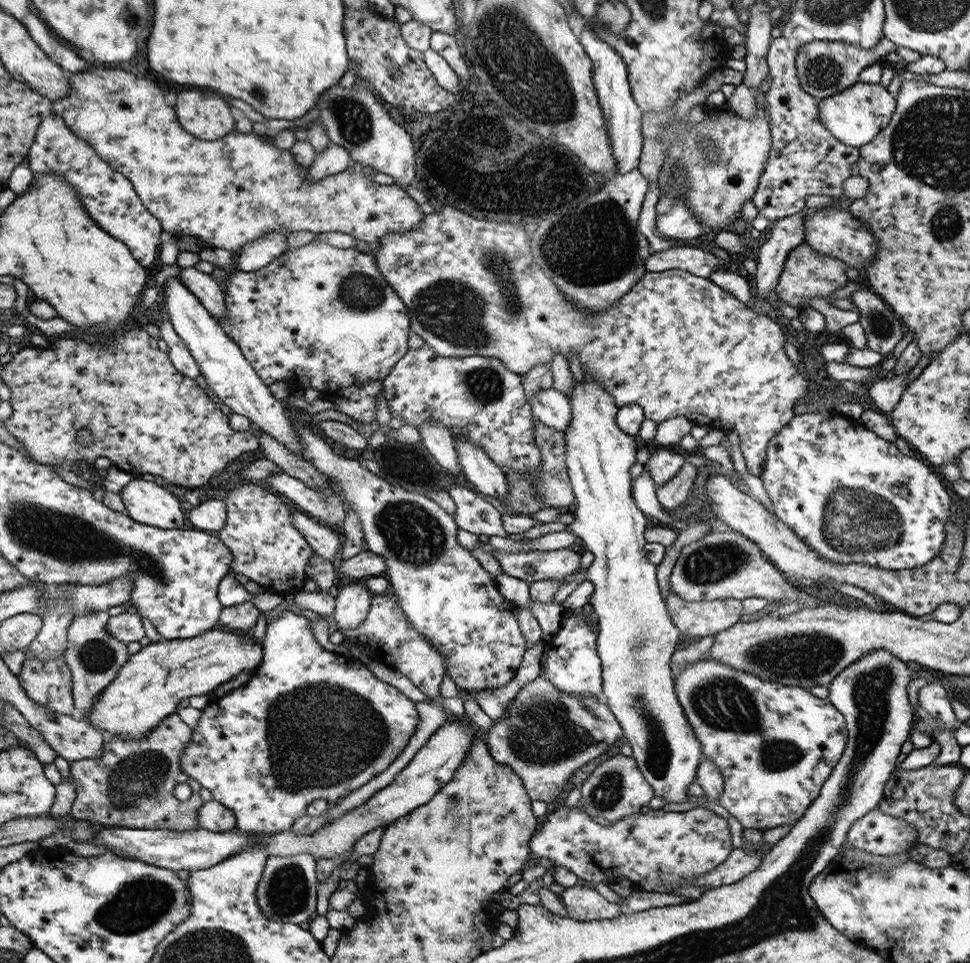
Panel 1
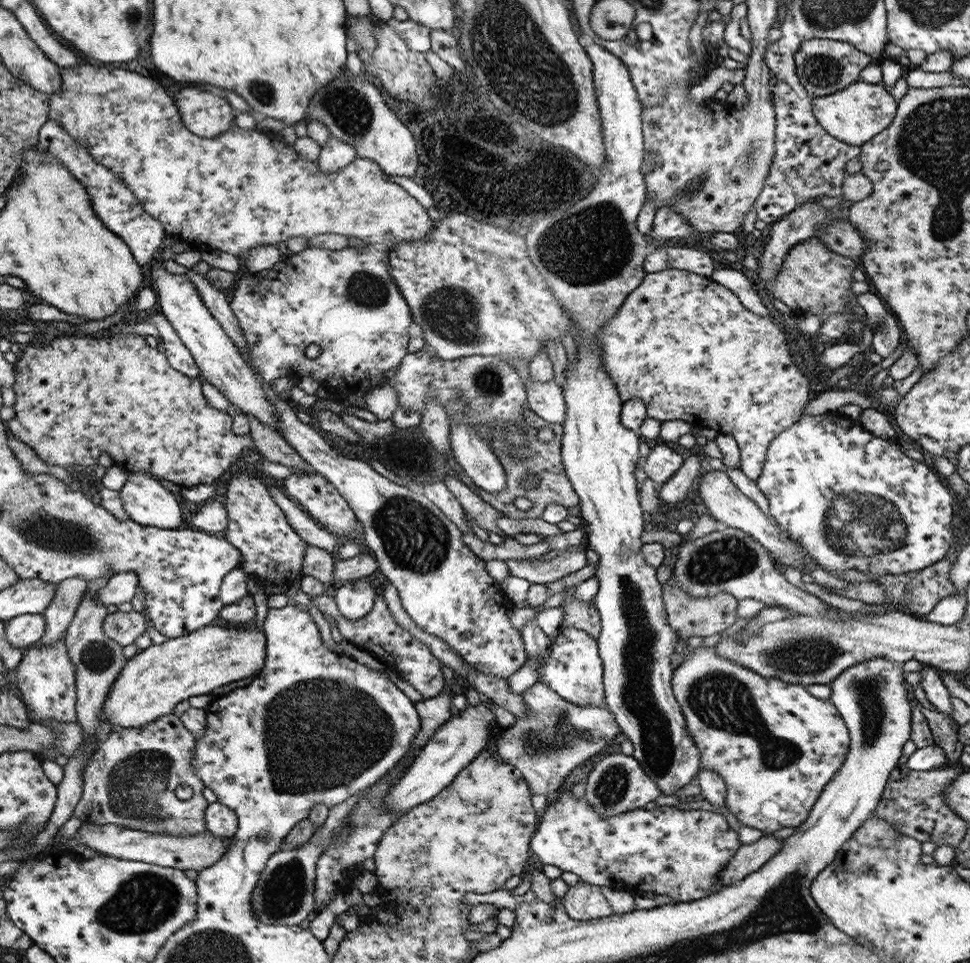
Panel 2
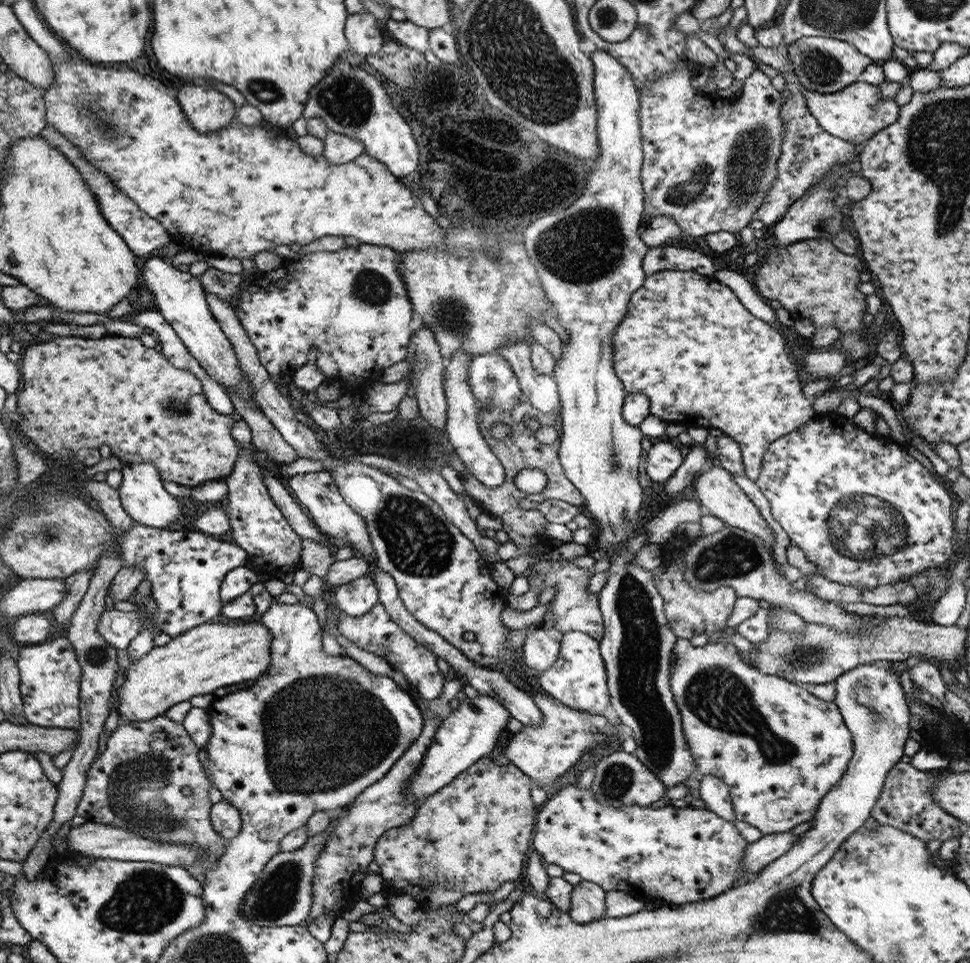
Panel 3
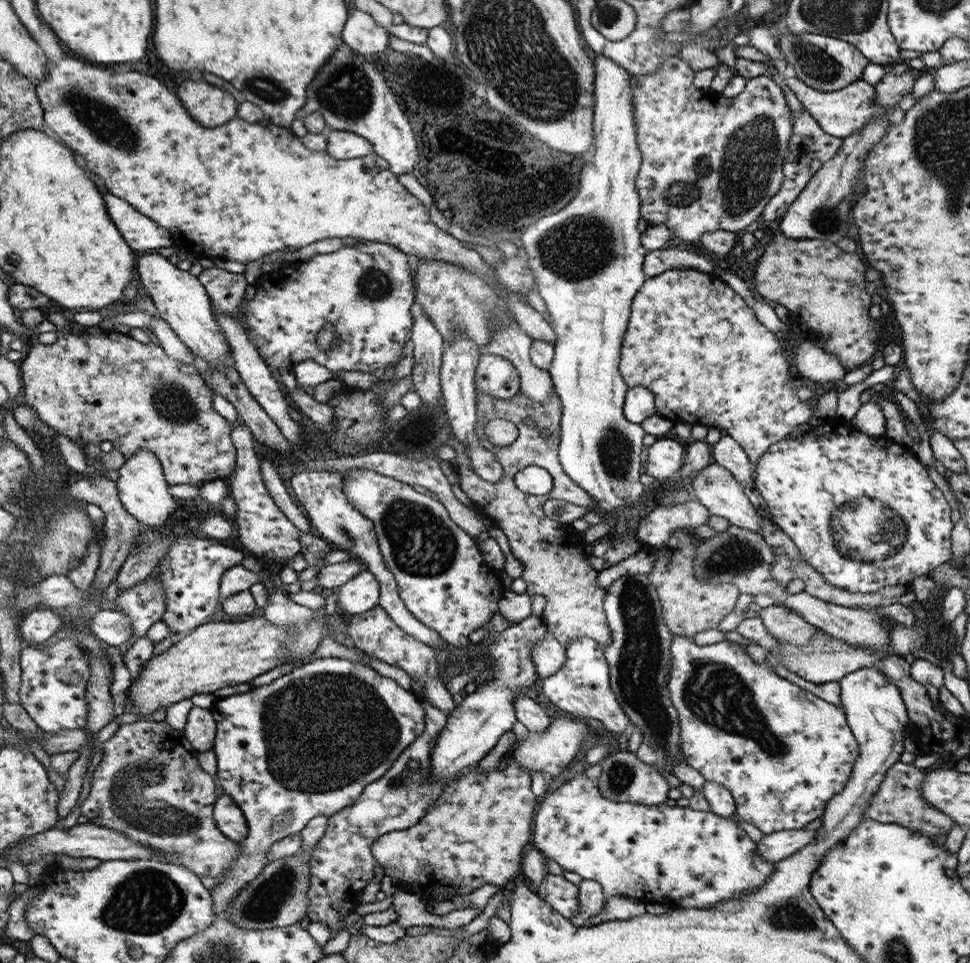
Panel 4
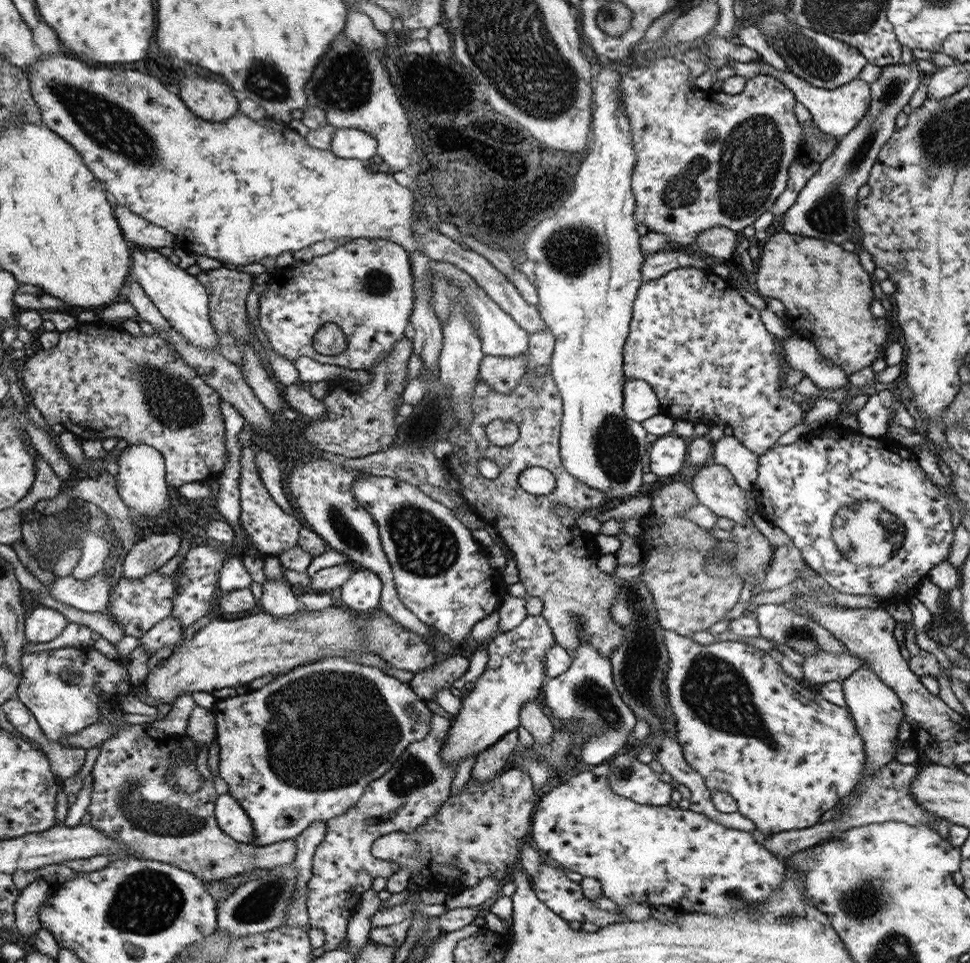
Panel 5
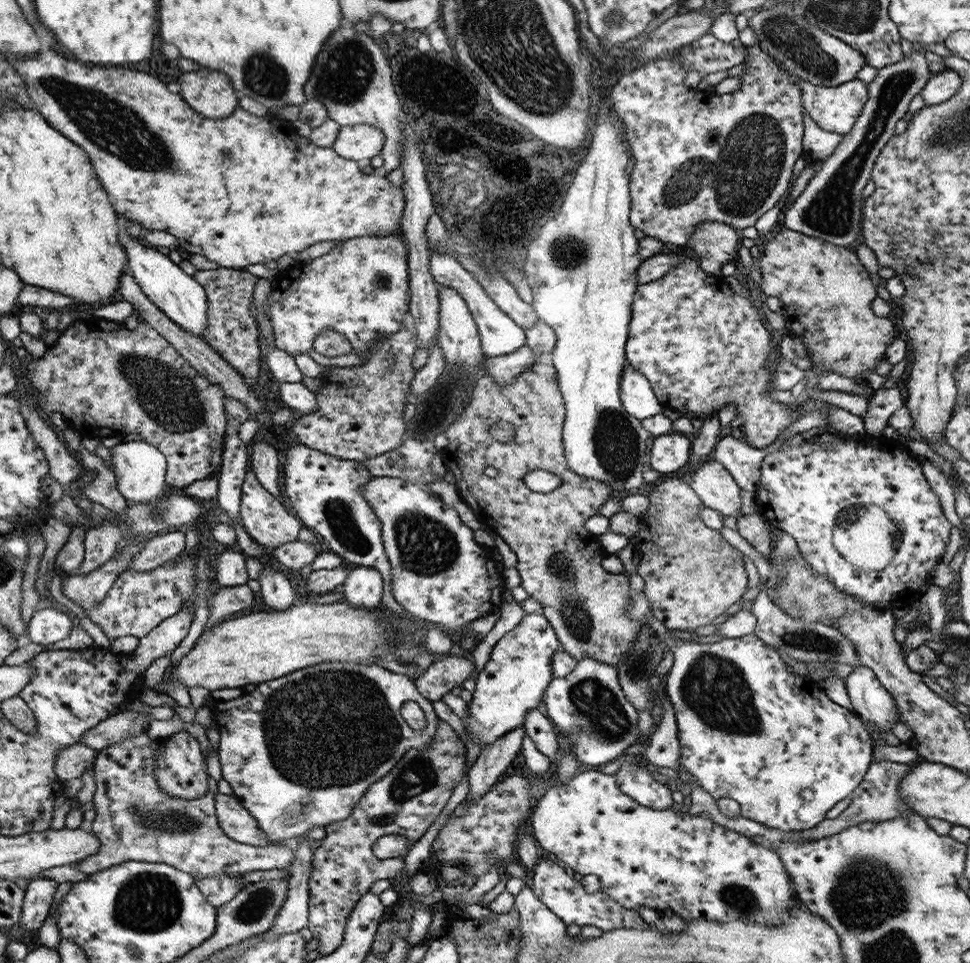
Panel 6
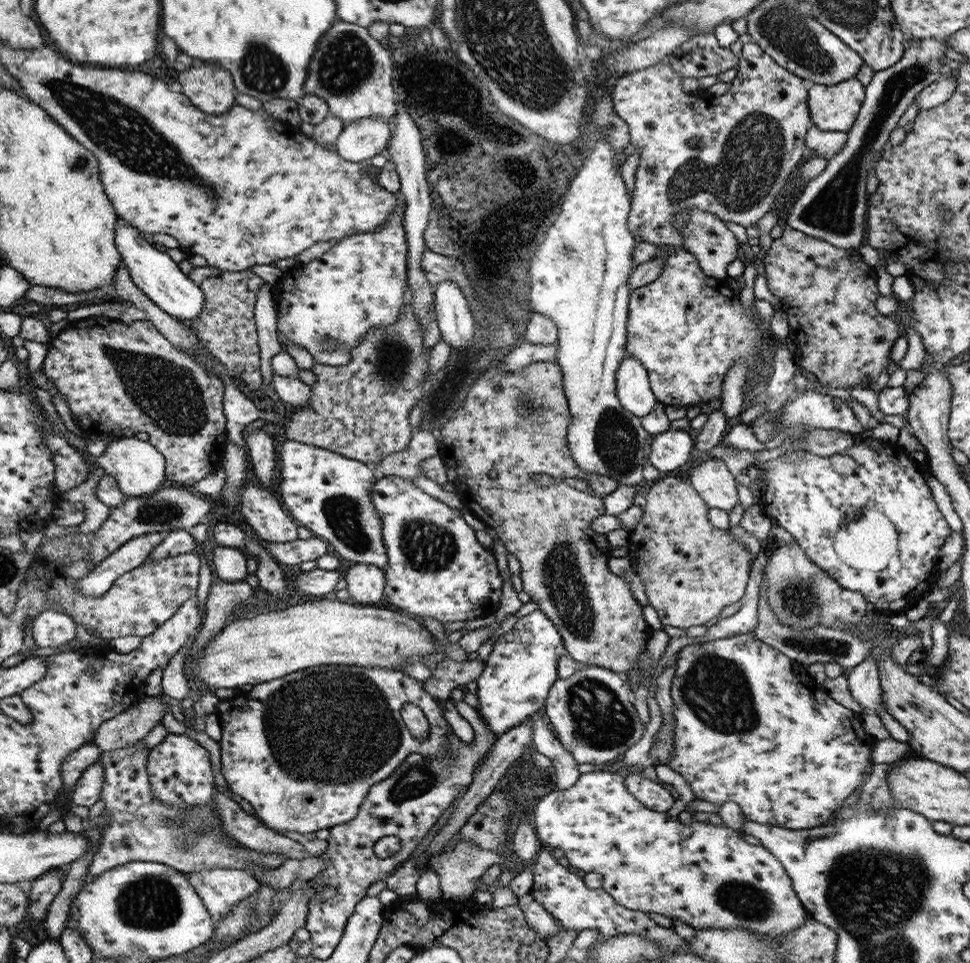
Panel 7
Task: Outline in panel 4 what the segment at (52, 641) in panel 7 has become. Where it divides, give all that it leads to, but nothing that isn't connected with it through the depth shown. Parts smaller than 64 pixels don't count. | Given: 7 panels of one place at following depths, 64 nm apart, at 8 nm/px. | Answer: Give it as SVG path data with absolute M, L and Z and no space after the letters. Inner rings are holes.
M36 609L22 616L19 623L20 640L26 645L44 643L62 626L61 614L51 609Z

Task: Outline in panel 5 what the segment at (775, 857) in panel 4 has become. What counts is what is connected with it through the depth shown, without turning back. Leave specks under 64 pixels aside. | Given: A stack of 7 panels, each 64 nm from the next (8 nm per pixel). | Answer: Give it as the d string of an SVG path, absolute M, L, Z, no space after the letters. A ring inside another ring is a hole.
M896 760L890 761L885 767L879 768L878 774L872 776L870 780L865 780L860 786L859 793L855 799L849 804L845 810L844 817L830 819L825 822L818 822L810 828L800 830L788 830L774 835L767 836L766 842L763 844L772 854L775 854L784 862L792 853L805 848L810 848L812 845L817 845L824 840L830 839L837 832L848 830L852 827L872 823L883 823L886 821L900 821L915 825L922 823L928 825L931 829L933 826L928 822L932 818L936 818L933 814L926 812L911 795L910 784L912 780L918 776L918 768L913 764L902 764Z

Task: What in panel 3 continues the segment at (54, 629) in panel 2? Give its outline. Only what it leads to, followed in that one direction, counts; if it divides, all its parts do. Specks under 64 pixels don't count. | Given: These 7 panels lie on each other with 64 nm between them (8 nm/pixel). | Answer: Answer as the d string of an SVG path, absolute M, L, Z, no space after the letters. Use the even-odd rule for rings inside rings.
M85 570L65 578L67 588L66 598L58 606L49 611L55 622L58 623L58 628L64 626L72 618L77 606L88 590L92 577L93 572Z

